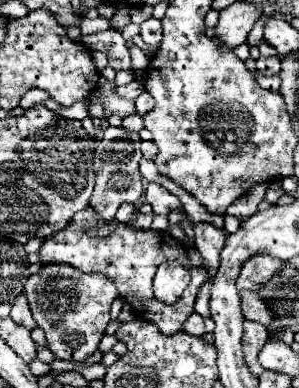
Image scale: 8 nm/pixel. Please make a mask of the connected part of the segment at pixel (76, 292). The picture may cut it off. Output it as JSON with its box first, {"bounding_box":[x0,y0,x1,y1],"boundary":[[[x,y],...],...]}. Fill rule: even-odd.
{"bounding_box":[24,263,118,361],"boundary":[[[46,263],[38,273],[28,277],[24,295],[56,359],[84,361],[98,349],[104,337],[106,325],[110,323],[110,305],[118,297],[118,289],[112,279],[100,273],[76,271],[66,263]]]}

